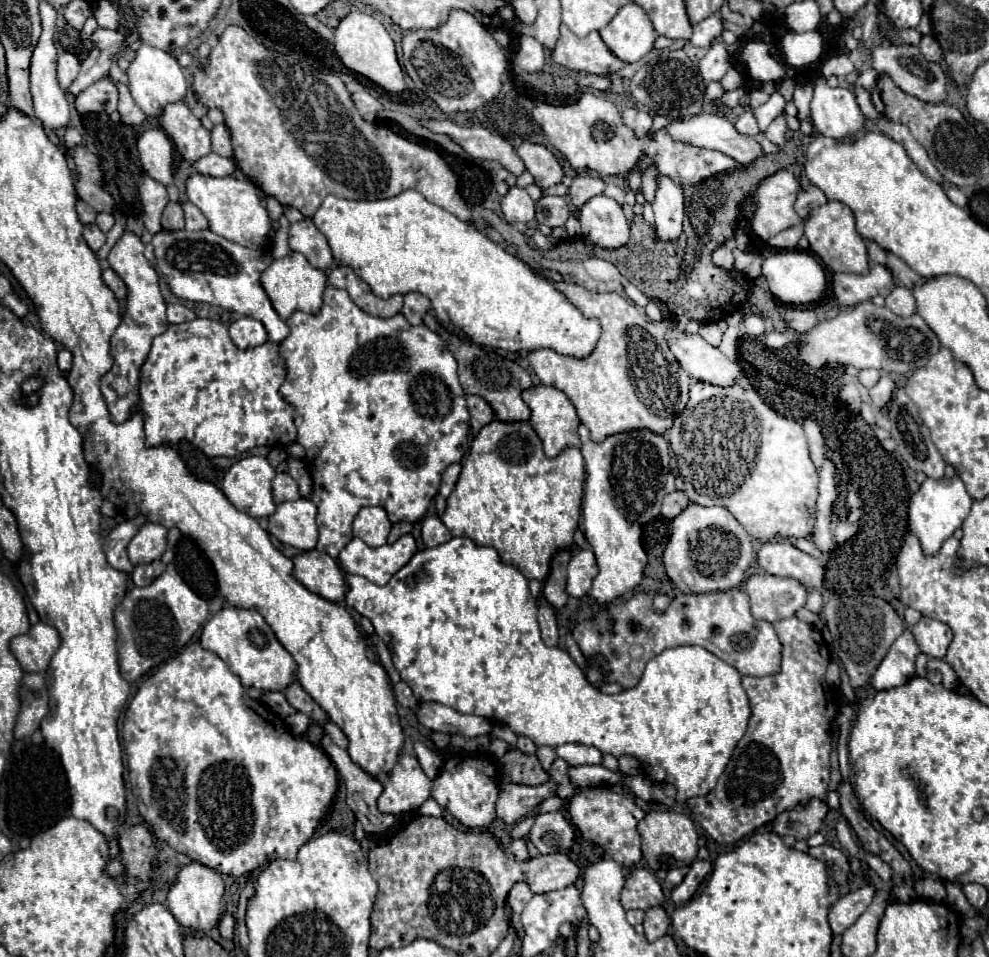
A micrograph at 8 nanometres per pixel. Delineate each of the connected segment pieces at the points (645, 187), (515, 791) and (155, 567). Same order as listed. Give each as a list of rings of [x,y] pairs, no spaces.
[[[648,165],[642,175],[642,193],[648,203],[652,203],[656,193],[656,165]]]
[[[550,779],[548,783],[536,785],[536,787],[504,783],[500,787],[500,799],[496,803],[496,813],[504,823],[512,825],[512,823],[524,819],[526,815],[530,815],[534,809],[538,809],[538,805],[544,799],[552,797],[554,793],[556,793],[554,779]]]
[[[154,561],[154,563],[148,563],[148,565],[136,565],[134,571],[132,571],[132,579],[134,579],[134,585],[136,587],[142,587],[142,585],[148,585],[152,583],[162,571],[164,571],[164,563],[162,561]]]

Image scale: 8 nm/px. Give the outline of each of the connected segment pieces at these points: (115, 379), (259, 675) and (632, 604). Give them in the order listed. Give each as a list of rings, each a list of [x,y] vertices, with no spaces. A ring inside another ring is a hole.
[[[124,233],[120,241],[112,247],[108,255],[110,267],[118,273],[118,277],[126,283],[128,299],[126,299],[126,311],[122,315],[122,323],[118,325],[116,333],[112,335],[112,355],[114,365],[110,373],[106,373],[100,381],[102,395],[106,399],[110,417],[114,423],[124,423],[132,417],[132,413],[138,409],[138,387],[140,387],[140,367],[144,365],[144,359],[148,357],[148,351],[152,347],[152,339],[160,333],[164,333],[170,323],[166,319],[166,303],[160,293],[158,285],[158,273],[150,265],[150,261],[144,257],[144,243],[134,233]]]
[[[226,607],[218,611],[202,629],[200,643],[204,649],[216,653],[228,663],[230,671],[240,677],[244,687],[256,687],[262,691],[284,691],[294,681],[296,663],[292,655],[280,645],[270,625],[258,611]]]
[[[740,587],[704,595],[680,593],[680,597],[676,597],[676,601],[672,601],[668,611],[662,615],[652,611],[652,595],[634,593],[628,599],[614,603],[608,611],[598,611],[590,621],[578,623],[572,629],[572,635],[586,657],[596,653],[606,657],[606,681],[620,683],[624,689],[634,687],[640,681],[648,659],[654,659],[668,647],[702,645],[736,667],[742,675],[752,677],[776,675],[780,671],[782,659],[774,625],[764,619],[756,619],[750,613],[750,599]],[[610,629],[614,629],[614,635],[610,635]]]

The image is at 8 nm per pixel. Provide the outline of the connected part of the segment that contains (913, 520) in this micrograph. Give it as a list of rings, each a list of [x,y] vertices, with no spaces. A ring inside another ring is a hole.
[[[958,473],[954,477],[926,479],[920,485],[908,509],[908,521],[910,521],[910,531],[918,535],[924,553],[934,555],[940,549],[940,545],[948,537],[952,537],[952,533],[962,525],[962,521],[970,513],[970,505],[972,505],[972,497],[966,493],[966,487]]]

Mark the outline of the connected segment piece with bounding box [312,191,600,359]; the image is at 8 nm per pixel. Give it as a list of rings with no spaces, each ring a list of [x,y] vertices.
[[[404,191],[380,201],[348,201],[328,195],[312,219],[318,231],[328,239],[334,259],[356,269],[356,275],[370,285],[374,295],[388,299],[396,293],[406,295],[410,291],[418,291],[430,299],[442,325],[454,327],[454,331],[464,333],[476,345],[510,353],[552,349],[576,359],[586,359],[596,349],[600,339],[598,319],[584,317],[550,279],[524,263],[518,255],[508,253],[504,245],[488,239],[474,225],[464,223],[446,209],[426,201],[418,191]]]

